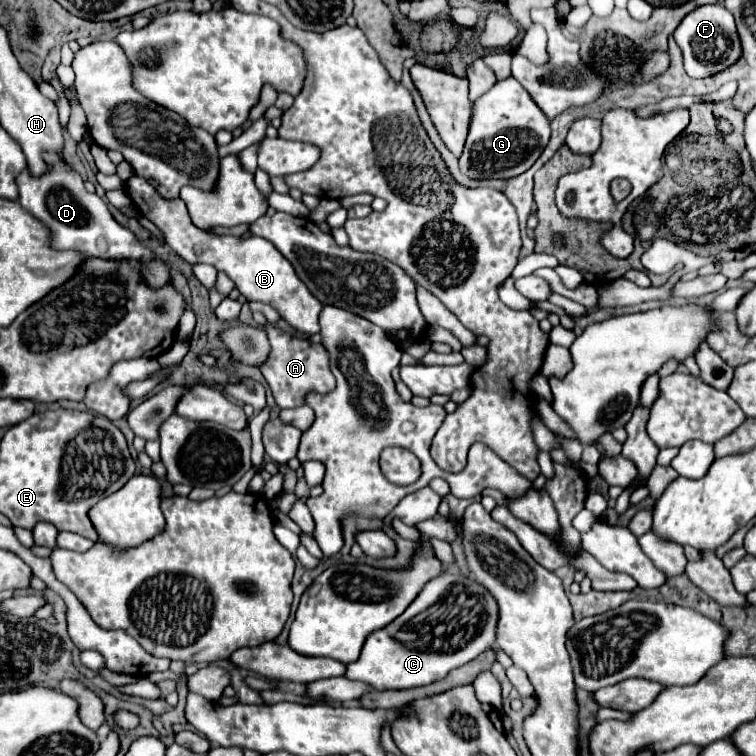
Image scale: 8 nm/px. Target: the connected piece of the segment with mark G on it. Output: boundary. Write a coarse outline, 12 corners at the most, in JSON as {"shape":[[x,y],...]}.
{"shape":[[515,77],[473,103],[459,157],[473,179],[535,163],[549,119]]}

